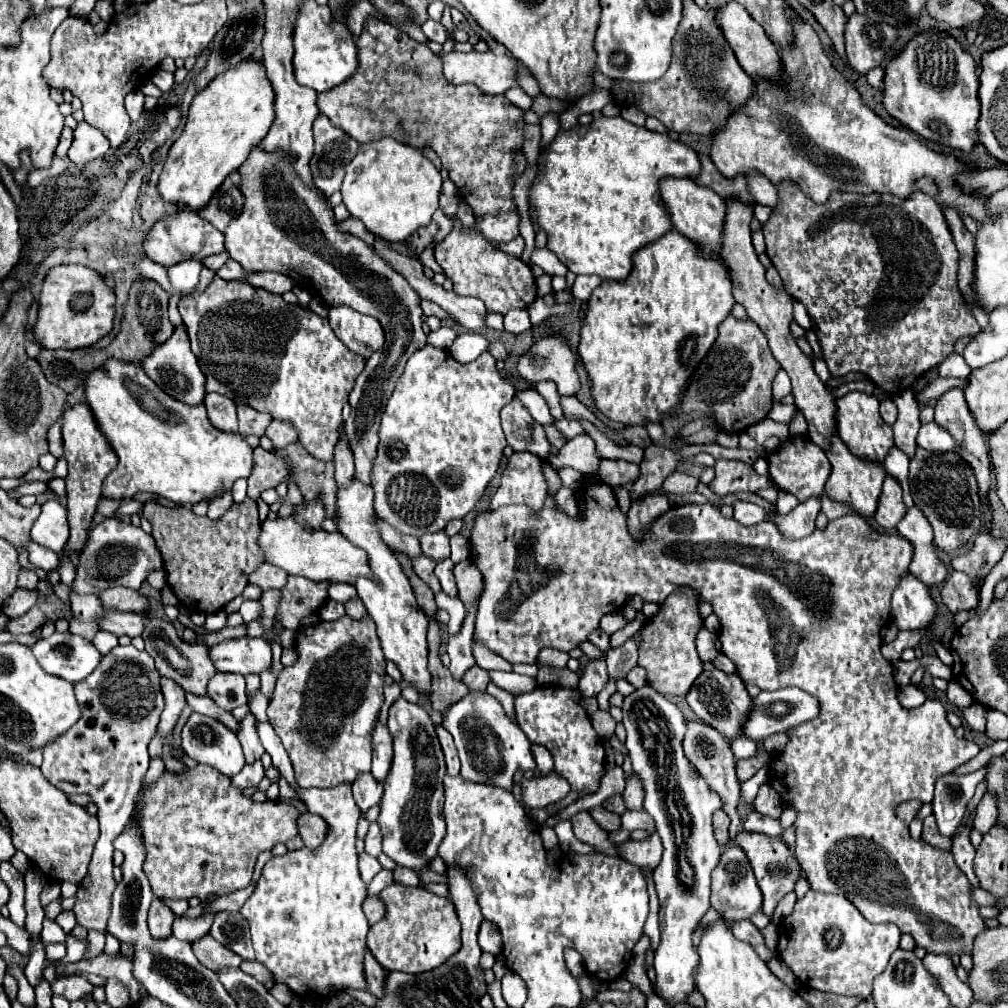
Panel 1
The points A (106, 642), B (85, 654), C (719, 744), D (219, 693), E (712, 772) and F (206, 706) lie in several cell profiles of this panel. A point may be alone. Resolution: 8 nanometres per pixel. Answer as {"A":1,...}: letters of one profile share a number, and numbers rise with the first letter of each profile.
{"A":1,"B":2,"C":3,"D":4,"E":3,"F":5}

